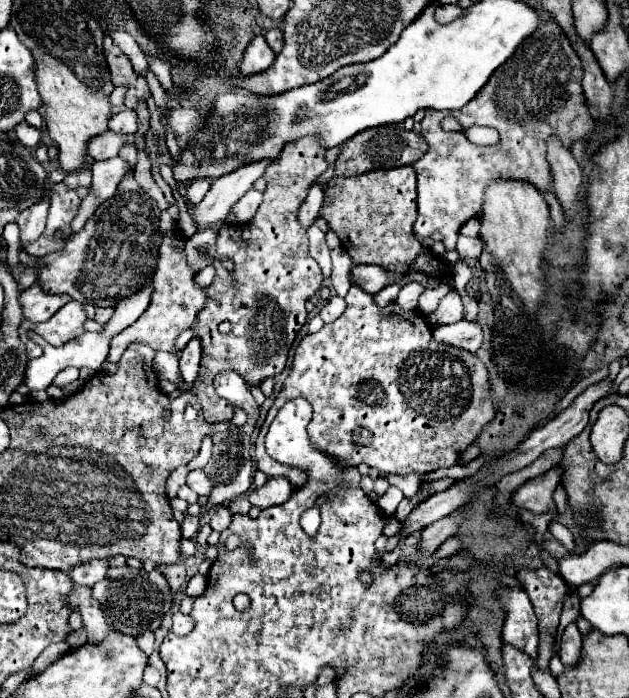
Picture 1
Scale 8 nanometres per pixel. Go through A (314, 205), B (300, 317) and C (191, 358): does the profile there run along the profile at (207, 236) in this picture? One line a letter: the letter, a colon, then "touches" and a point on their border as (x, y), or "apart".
A: apart
B: touches (215, 247)
C: apart

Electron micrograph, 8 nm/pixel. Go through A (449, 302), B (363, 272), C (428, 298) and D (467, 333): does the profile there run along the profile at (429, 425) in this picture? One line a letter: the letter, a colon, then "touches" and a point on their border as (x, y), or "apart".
A: touches (429, 323)
B: touches (362, 289)
C: touches (423, 312)
D: touches (450, 345)

